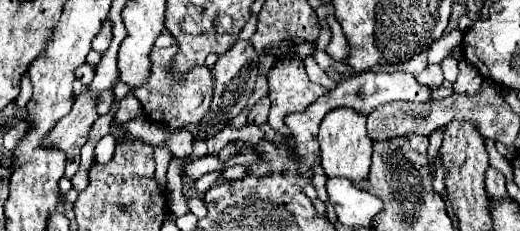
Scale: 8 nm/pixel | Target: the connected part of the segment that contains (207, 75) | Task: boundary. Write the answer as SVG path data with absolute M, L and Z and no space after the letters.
M176 45L166 47L166 49L158 49L156 47L152 51L152 75L150 75L150 79L148 79L148 83L144 87L140 87L140 89L134 91L134 95L142 103L144 113L152 121L162 123L162 125L168 125L174 131L178 131L178 129L182 129L182 127L186 127L190 123L200 121L208 113L210 99L212 99L212 71L206 65L194 67L190 71L190 75L186 75L184 81L174 81L170 77L168 67L172 65L172 59L174 59L176 51L178 51Z

